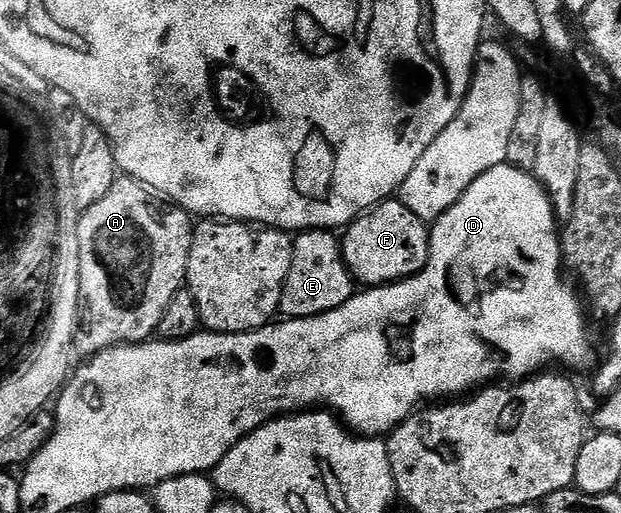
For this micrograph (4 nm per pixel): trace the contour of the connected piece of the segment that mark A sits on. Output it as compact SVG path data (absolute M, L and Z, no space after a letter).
M130 177L116 178L113 189L97 205L89 205L89 209L82 211L75 227L80 245L81 310L73 347L78 354L80 351L83 357L90 357L110 347L141 343L158 332L165 305L173 301L178 291L184 290L192 230L192 216L182 207L160 201Z

